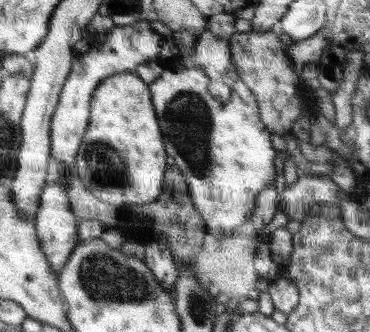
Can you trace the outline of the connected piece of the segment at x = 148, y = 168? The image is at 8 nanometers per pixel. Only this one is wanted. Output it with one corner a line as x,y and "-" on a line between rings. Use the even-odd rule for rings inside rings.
132,72
117,73
98,85
90,100
90,117
83,143
75,157
78,179
94,197
115,205
118,209
133,204
152,203
162,193
167,153
162,132
152,103
149,85

